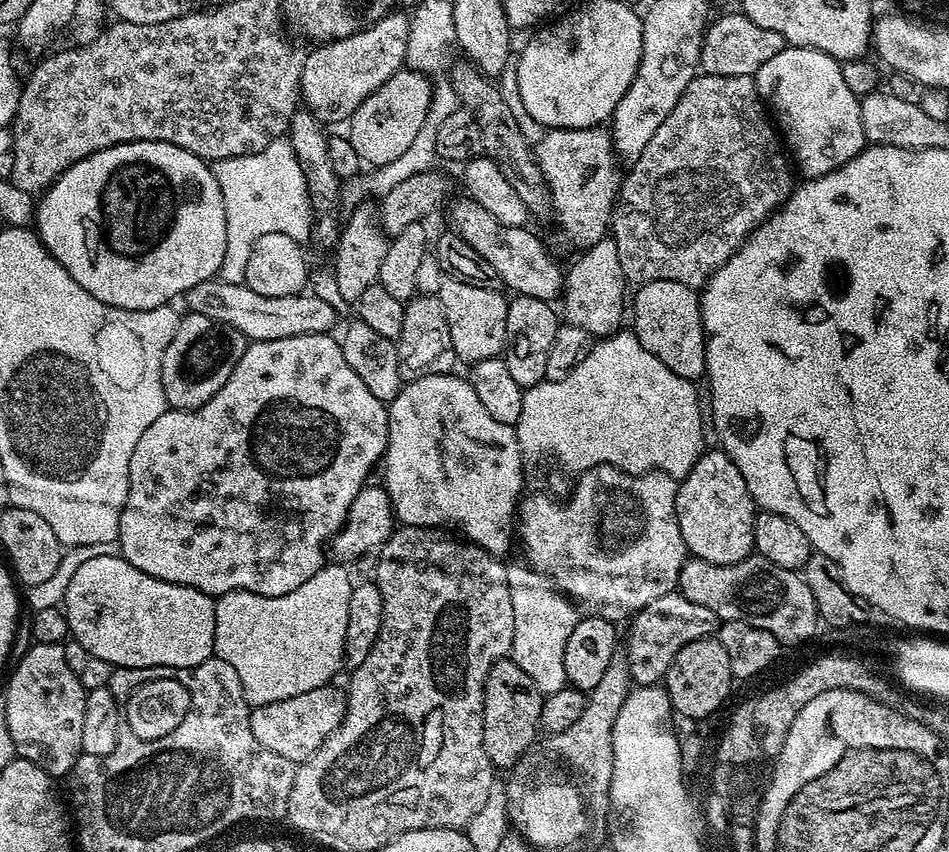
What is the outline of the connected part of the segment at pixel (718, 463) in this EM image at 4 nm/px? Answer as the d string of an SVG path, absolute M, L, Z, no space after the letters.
M705 450L698 462L679 481L676 489L676 517L682 530L684 545L697 560L730 566L753 555L754 522L758 511L746 490L746 478L738 474L738 466L723 450Z

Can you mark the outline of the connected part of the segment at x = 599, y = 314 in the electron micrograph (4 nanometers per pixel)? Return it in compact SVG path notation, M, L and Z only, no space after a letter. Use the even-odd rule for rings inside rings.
M605 238L600 240L596 244L592 244L588 248L583 249L579 253L580 256L576 261L572 264L572 269L567 269L565 278L564 278L564 286L562 289L562 301L564 300L564 312L562 308L562 316L567 323L573 324L574 326L582 326L585 330L591 334L594 338L607 338L612 335L613 332L617 331L621 327L620 319L625 319L626 316L626 296L624 300L624 287L626 287L626 281L624 279L624 271L622 270L622 266L618 262L618 246L616 245L616 241L611 238Z

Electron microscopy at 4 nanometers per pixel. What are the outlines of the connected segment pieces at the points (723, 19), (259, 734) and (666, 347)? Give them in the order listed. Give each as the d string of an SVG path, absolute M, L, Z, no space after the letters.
M743 11L728 12L711 21L708 31L704 34L704 44L700 47L700 68L709 76L751 76L774 54L786 47L786 41L778 30L770 30L766 26L758 26Z
M329 682L314 690L306 690L306 694L294 694L294 698L284 698L282 702L262 704L253 707L250 712L250 730L254 738L266 750L278 754L285 762L300 764L338 730L342 718L348 709L348 698L343 687L335 688Z
M651 280L637 287L636 297L630 300L630 320L638 342L654 358L658 358L667 368L674 370L682 378L693 382L705 375L706 342L704 323L697 289L677 280Z

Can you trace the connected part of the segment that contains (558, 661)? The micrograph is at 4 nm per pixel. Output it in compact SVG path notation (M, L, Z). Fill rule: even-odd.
M520 564L508 568L510 602L514 602L514 642L510 658L534 678L534 686L538 686L540 692L557 692L568 684L564 665L566 638L570 638L574 630L578 608L549 577L531 566Z

